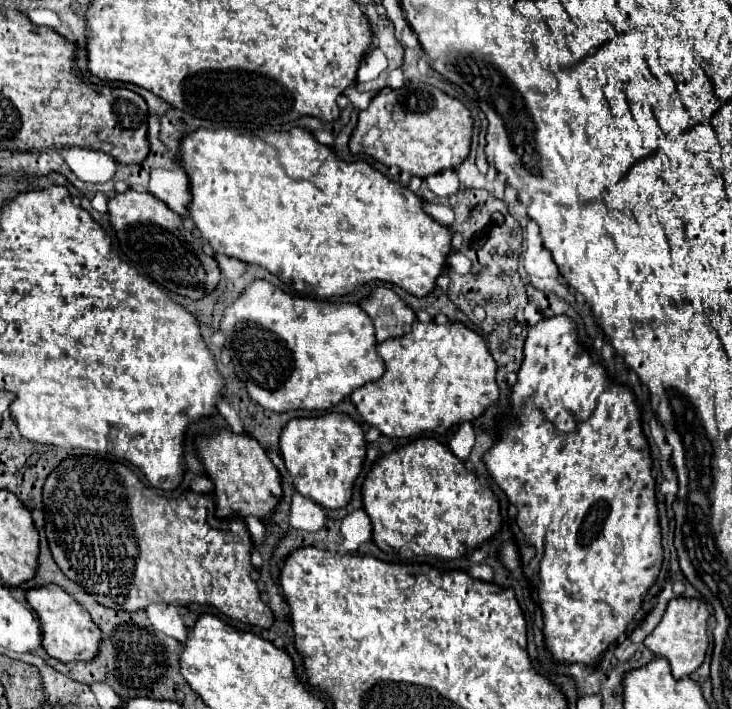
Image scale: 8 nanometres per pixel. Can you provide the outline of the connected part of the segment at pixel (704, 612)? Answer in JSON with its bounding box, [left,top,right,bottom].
[645,598,709,680]

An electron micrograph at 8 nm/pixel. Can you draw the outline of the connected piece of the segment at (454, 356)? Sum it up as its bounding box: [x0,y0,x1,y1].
[351,320,499,438]

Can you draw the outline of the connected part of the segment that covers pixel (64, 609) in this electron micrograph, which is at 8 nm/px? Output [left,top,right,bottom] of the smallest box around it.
[25,584,101,662]

